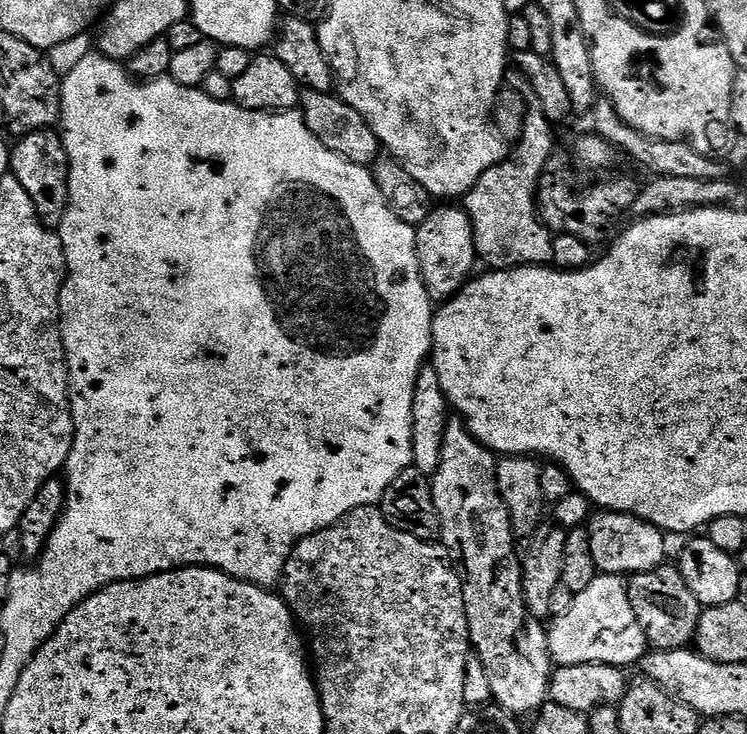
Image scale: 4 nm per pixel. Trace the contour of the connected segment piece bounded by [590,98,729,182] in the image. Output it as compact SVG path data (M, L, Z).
M607 98L597 99L590 113L592 119L591 131L597 136L601 136L606 142L610 142L612 147L624 152L636 164L641 164L644 168L652 171L653 177L665 176L666 178L698 178L701 182L714 182L723 180L729 175L725 161L720 158L713 158L706 154L698 154L694 146L683 144L682 142L670 142L669 140L654 140L643 136L638 130L634 130L614 110L614 106Z

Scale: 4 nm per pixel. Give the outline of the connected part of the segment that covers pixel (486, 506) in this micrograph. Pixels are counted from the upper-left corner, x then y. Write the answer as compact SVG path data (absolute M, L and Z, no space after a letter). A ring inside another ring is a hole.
M459 418L449 419L448 425L446 426L446 438L442 442L442 462L438 462L438 470L436 471L436 475L431 477L432 481L432 493L434 494L434 506L438 510L438 514L440 515L440 534L439 539L442 541L445 548L448 550L449 556L452 557L457 569L462 573L462 579L464 581L464 605L466 606L466 618L468 619L468 638L471 644L471 647L474 649L474 655L481 660L482 665L485 667L486 675L490 678L490 690L492 691L492 700L495 701L499 707L503 708L505 712L512 713L513 716L517 718L524 718L524 715L527 712L532 712L531 714L539 713L540 709L544 707L545 704L549 703L550 697L548 695L548 687L550 686L550 682L552 681L552 674L554 671L554 665L552 662L552 655L550 654L550 650L548 649L548 629L545 627L541 621L534 619L534 617L530 614L530 610L526 606L526 602L524 601L524 591L522 590L522 560L518 555L518 548L516 552L516 540L512 537L512 516L508 513L508 504L504 501L504 496L502 493L502 485L499 484L496 480L496 465L498 463L497 453L494 453L485 446L482 442L478 442L478 438L474 438L474 434L468 428L468 425L464 423L463 420Z

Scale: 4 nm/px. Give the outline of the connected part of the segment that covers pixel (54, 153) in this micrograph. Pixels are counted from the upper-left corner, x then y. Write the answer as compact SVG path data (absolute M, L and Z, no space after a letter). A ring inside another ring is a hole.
M56 130L29 132L19 137L17 144L10 148L11 175L22 182L22 190L30 194L30 202L34 202L34 210L46 227L59 229L64 223L64 215L68 209L68 155L64 145L64 137Z

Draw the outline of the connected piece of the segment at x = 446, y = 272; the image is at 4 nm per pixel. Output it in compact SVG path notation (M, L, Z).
M433 207L426 222L416 228L416 253L420 259L424 289L430 299L434 302L452 299L468 283L473 275L472 267L478 264L472 219L463 207Z

